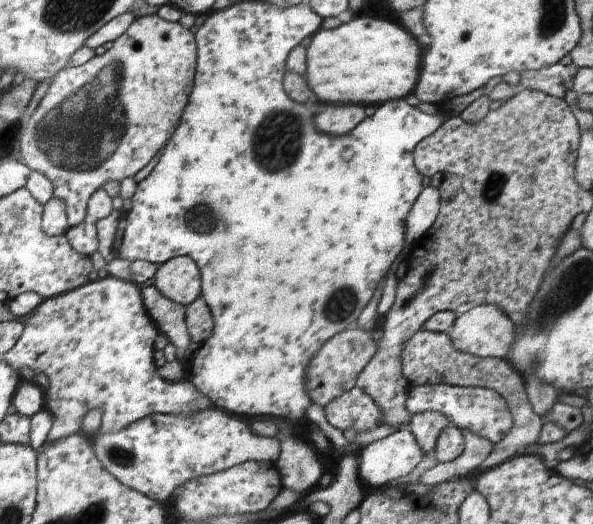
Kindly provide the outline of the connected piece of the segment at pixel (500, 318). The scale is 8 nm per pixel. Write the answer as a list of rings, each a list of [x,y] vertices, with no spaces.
[[[482,305],[457,316],[448,332],[452,345],[474,357],[496,357],[509,359],[511,345],[514,345],[513,321],[498,307],[498,305]]]

